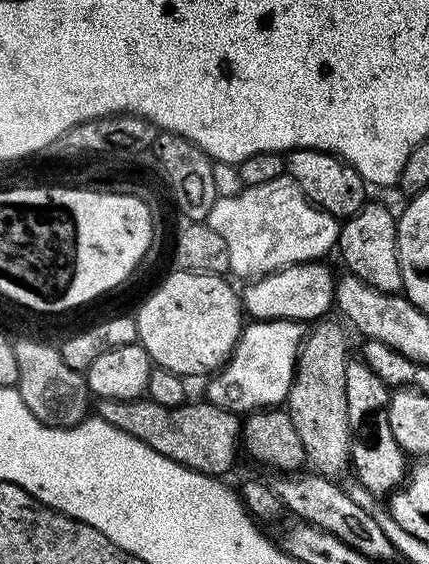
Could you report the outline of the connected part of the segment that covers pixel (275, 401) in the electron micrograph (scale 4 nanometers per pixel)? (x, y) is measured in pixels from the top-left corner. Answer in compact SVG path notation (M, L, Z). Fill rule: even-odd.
M294 320L249 321L241 330L228 361L207 379L207 401L241 416L254 410L283 407L296 375L296 361L305 333L305 323Z

